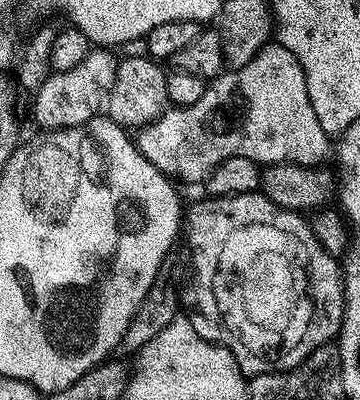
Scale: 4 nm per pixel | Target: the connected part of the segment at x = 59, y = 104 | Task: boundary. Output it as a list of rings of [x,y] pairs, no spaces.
[[[95,47],[77,67],[64,73],[51,73],[34,90],[35,93],[35,121],[43,131],[56,129],[74,129],[86,126],[96,120],[95,113],[104,108],[107,96],[115,82],[120,58],[114,57],[112,50],[107,47]]]

